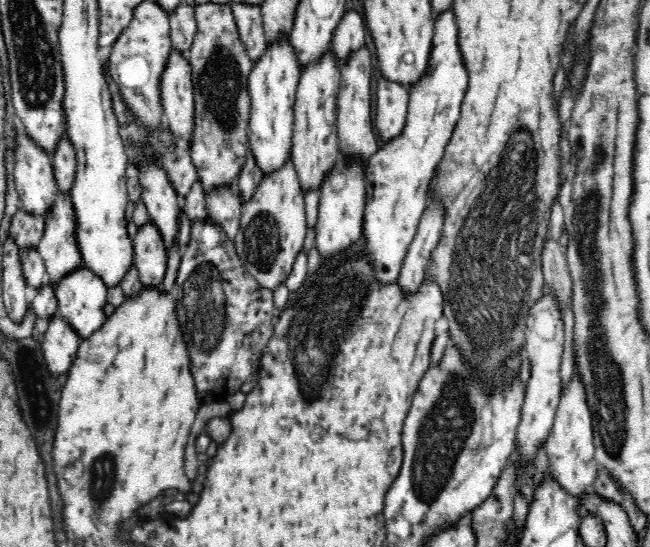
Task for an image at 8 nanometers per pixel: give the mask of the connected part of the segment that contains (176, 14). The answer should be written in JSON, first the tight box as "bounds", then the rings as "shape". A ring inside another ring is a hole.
{"bounds":[169,3,197,56],"shape":[[[185,3],[180,4],[171,12],[169,25],[172,48],[188,56],[197,31],[195,8]]]}

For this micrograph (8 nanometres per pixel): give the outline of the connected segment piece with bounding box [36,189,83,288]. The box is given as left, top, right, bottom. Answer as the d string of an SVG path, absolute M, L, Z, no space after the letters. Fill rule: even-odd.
M58 189L54 206L46 214L44 234L40 237L40 242L38 242L36 248L40 257L44 259L44 266L49 277L48 284L53 288L58 286L58 282L64 276L74 273L74 270L83 265L78 241L76 241L76 220L76 212L72 205L70 193Z

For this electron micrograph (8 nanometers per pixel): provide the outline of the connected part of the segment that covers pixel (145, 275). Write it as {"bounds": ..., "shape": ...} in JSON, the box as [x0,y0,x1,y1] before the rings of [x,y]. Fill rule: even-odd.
{"bounds":[132,221,166,287],"shape":[[[147,221],[132,237],[134,247],[133,262],[138,269],[143,287],[160,286],[166,274],[166,245],[158,227]]]}

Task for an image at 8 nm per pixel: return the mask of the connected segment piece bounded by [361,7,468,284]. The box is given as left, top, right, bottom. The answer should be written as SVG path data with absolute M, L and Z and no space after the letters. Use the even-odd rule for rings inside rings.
M450 7L435 18L428 70L416 84L408 88L409 104L404 128L396 139L386 143L368 160L365 170L367 202L361 234L365 237L365 245L375 280L381 284L392 284L399 278L409 244L412 244L422 214L427 208L430 186L437 176L438 166L443 160L447 145L452 139L452 132L456 128L456 122L460 118L462 100L468 88L468 71L466 71L466 65L464 65L464 59L458 47L458 25L456 25L456 17L452 10L453 7Z

